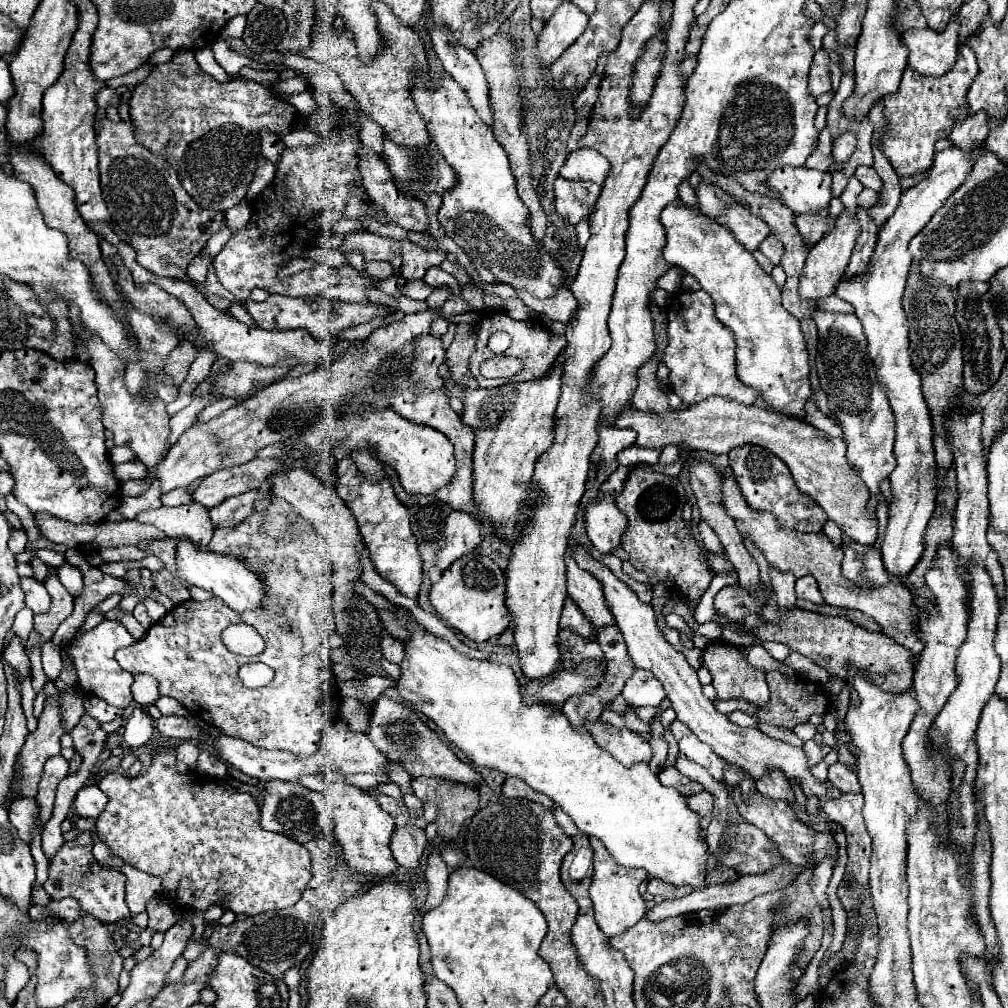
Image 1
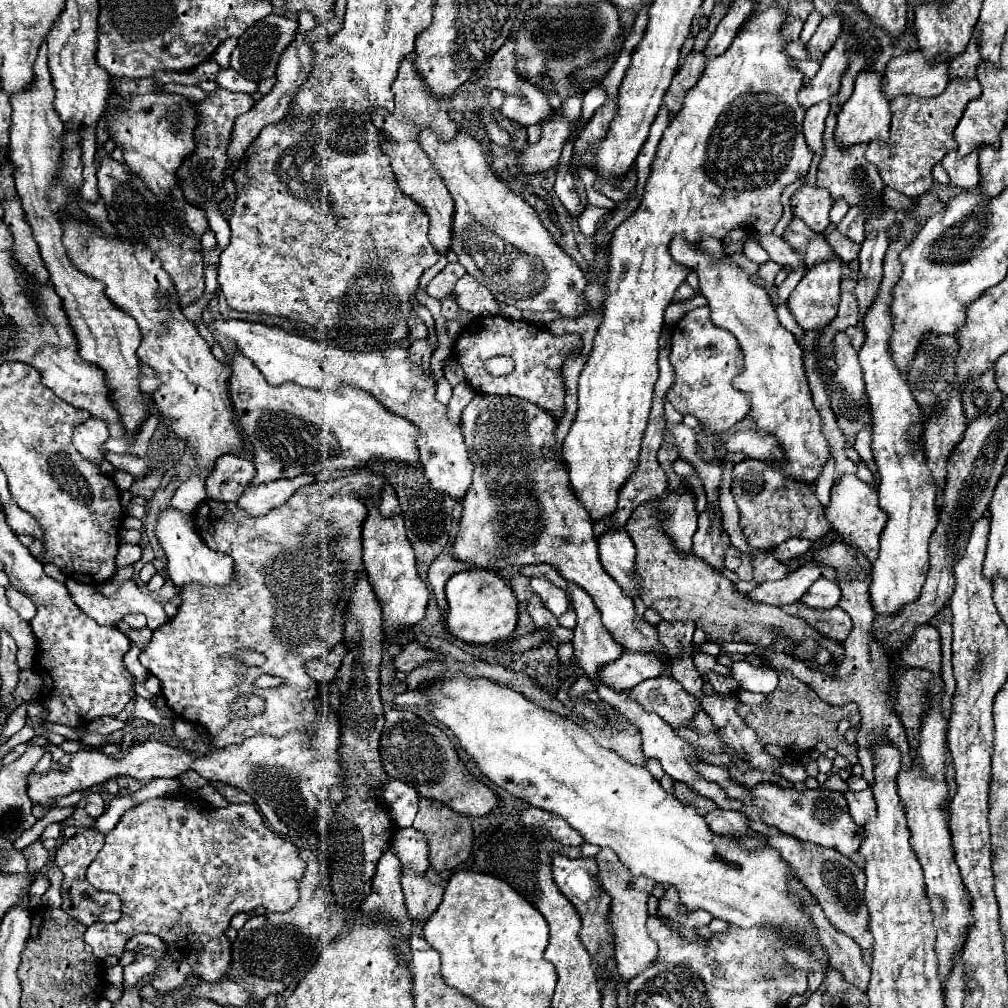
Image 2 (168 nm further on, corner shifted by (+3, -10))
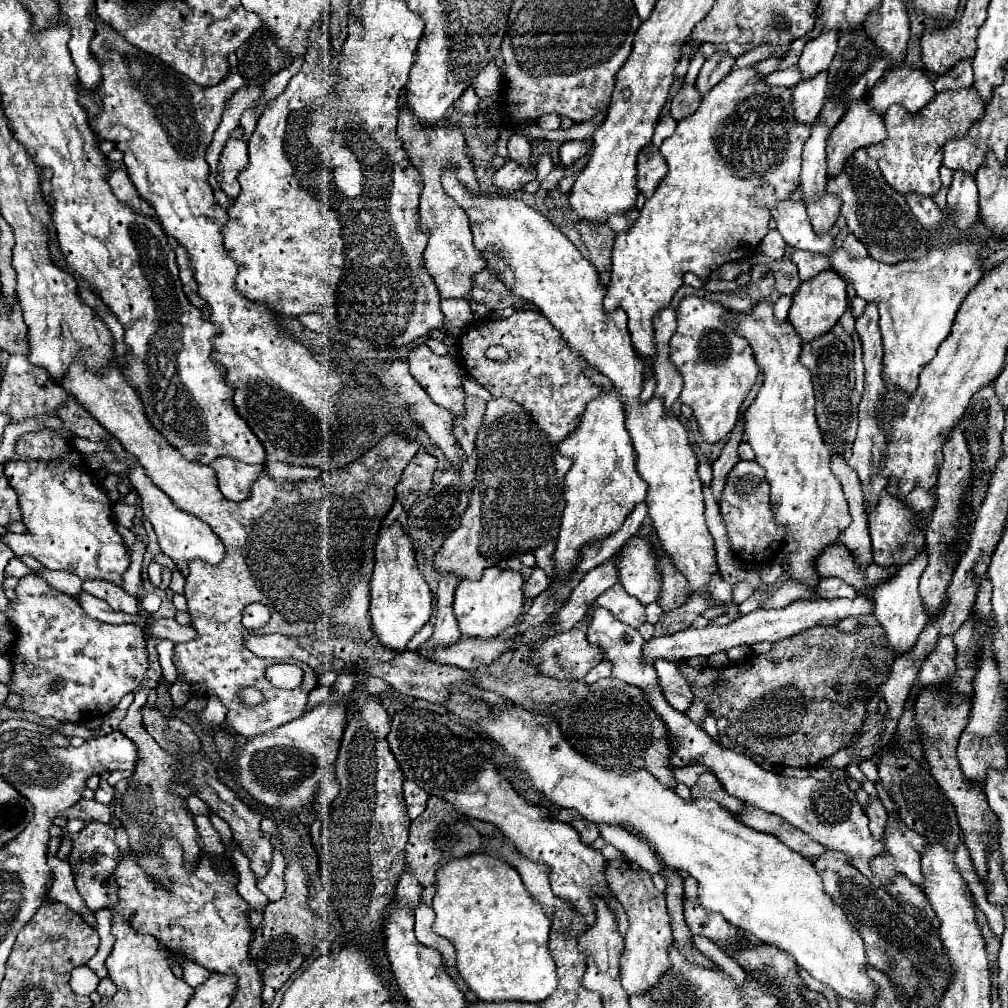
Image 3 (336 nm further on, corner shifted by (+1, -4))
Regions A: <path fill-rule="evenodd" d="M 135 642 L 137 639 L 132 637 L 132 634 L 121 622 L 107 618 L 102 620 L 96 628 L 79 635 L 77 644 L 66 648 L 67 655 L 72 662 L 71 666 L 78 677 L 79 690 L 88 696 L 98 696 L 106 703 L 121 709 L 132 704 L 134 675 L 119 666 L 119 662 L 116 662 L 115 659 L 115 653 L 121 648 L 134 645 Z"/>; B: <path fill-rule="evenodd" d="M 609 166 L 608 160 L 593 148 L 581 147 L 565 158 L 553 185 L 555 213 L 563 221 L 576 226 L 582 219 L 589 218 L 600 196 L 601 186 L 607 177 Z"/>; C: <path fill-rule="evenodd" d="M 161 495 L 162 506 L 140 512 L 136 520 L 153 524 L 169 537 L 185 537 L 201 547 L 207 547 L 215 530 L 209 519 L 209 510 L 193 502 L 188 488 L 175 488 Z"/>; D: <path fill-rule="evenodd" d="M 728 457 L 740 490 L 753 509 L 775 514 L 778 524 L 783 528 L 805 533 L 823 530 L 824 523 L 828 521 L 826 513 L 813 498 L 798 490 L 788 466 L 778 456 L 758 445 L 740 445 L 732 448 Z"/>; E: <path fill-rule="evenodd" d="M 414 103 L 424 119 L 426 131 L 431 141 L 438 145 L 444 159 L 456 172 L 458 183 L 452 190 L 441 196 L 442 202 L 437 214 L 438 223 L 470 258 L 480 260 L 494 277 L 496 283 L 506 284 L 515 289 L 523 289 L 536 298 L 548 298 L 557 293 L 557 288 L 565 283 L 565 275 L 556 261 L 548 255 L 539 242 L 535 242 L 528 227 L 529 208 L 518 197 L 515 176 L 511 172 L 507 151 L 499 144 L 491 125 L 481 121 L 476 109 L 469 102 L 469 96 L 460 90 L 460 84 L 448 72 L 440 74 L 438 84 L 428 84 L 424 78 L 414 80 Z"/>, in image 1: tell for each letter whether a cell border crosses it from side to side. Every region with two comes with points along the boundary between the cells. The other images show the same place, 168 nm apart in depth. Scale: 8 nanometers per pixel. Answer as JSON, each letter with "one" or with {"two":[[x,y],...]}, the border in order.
{"A":"one","B":{"two":[[558,177],[561,176],[572,180],[593,180],[600,186]]},"C":{"two":[[192,502],[174,507],[162,506]]},"D":"one","E":"one"}

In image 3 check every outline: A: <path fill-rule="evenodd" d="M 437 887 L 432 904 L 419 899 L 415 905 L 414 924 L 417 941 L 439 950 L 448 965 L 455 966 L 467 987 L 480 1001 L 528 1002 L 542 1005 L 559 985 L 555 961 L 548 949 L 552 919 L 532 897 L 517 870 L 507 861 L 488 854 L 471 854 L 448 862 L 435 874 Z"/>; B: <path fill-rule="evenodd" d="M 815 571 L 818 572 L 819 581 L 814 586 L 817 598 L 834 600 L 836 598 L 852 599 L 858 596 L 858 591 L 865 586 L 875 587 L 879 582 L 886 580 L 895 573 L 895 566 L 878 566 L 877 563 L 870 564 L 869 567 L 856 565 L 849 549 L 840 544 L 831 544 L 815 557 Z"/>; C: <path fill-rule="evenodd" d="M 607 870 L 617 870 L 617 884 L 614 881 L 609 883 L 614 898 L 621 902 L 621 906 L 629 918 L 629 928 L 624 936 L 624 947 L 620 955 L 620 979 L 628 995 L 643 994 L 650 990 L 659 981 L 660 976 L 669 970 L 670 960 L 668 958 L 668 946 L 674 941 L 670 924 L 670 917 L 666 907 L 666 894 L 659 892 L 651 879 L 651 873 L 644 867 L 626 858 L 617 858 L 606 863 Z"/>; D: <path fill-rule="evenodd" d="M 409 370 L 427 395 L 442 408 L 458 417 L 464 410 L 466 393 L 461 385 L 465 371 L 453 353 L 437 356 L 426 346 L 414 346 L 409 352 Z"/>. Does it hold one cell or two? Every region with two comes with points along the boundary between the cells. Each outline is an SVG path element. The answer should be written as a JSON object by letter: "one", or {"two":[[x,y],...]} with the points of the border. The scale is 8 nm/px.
{"A":{"two":[[432,904],[434,918],[431,928],[444,937],[453,947],[455,965]]},"B":{"two":[[820,577],[838,577],[858,590]]},"C":"one","D":"one"}

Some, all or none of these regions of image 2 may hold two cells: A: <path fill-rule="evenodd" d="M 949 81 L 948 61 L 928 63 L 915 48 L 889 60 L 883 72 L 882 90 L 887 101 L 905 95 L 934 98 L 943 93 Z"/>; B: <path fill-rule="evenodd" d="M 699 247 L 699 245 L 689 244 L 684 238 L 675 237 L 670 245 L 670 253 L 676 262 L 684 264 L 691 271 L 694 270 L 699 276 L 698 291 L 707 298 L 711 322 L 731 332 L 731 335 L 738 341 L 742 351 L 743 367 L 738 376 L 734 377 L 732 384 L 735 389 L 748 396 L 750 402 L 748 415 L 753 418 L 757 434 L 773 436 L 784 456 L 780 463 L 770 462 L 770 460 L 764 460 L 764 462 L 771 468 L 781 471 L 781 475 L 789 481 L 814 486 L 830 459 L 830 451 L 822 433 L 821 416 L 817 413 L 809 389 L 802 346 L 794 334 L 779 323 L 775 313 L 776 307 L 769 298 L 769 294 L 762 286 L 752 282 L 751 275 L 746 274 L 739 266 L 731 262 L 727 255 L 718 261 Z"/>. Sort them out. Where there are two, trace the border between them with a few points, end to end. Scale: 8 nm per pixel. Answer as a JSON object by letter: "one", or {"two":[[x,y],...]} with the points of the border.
{"A":"one","B":"one"}

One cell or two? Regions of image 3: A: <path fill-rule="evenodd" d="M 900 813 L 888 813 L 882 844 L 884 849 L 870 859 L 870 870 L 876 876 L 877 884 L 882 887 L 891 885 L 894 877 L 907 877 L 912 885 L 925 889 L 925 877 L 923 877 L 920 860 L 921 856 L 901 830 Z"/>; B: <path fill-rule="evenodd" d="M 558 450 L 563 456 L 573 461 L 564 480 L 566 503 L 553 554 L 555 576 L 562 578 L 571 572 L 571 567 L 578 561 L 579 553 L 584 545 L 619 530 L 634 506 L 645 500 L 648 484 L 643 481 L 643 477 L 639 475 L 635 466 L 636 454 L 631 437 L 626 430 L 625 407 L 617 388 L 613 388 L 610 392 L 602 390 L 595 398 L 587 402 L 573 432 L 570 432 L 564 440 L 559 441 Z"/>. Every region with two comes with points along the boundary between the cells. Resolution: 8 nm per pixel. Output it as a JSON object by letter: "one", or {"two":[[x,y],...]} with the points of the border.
{"A":"one","B":"one"}

